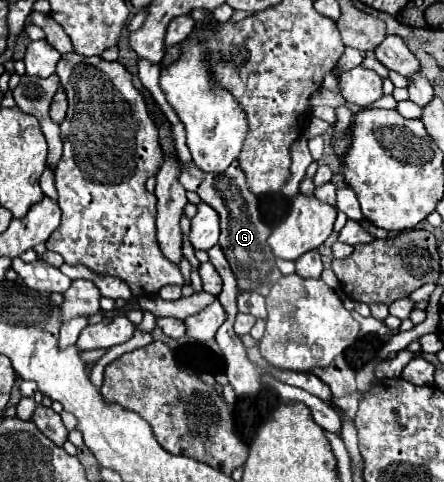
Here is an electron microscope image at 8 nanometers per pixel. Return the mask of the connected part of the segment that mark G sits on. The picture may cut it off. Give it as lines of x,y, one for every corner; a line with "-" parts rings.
235,160
223,174
205,174
199,168
183,168
181,174
181,186
185,190
193,190
201,196
203,202
213,206
221,218
221,238
219,246
223,248
233,274
237,276
239,292
251,290
261,292
263,296
269,292
275,280
281,278
281,272
275,266
275,256
267,244
269,228
259,220
257,210
257,196
245,194
245,172
239,166
239,160

